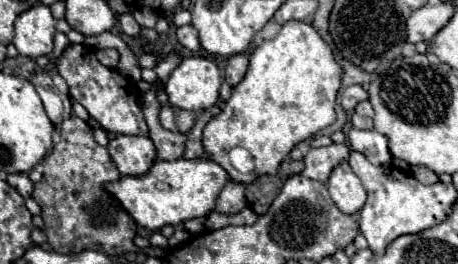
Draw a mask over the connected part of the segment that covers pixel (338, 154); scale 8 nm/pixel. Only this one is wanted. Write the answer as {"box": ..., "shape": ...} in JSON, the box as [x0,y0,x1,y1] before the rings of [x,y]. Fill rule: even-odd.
{"box":[303,144,349,182],"shape":[[[331,144],[325,148],[311,148],[307,152],[307,156],[303,158],[305,168],[303,168],[303,176],[311,178],[311,180],[319,180],[319,182],[327,182],[329,174],[333,172],[335,166],[339,166],[341,162],[349,160],[349,146],[347,144]]]}

